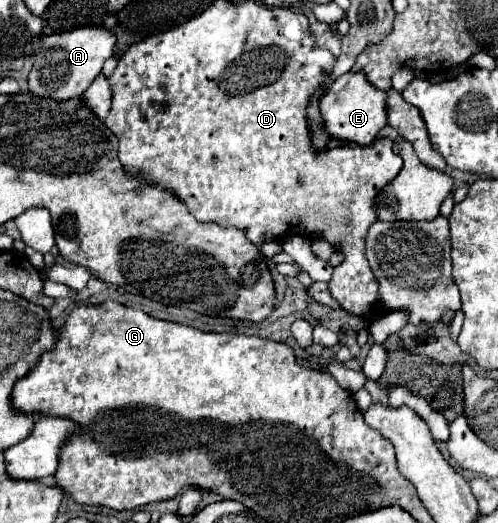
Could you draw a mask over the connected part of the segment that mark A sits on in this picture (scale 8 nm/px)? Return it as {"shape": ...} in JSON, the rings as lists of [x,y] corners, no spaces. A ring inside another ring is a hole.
{"shape":[[[83,27],[43,39],[41,51],[35,55],[33,69],[29,73],[29,91],[35,97],[47,97],[53,101],[69,101],[79,97],[93,79],[101,73],[105,59],[115,51],[115,35],[101,27]]]}

